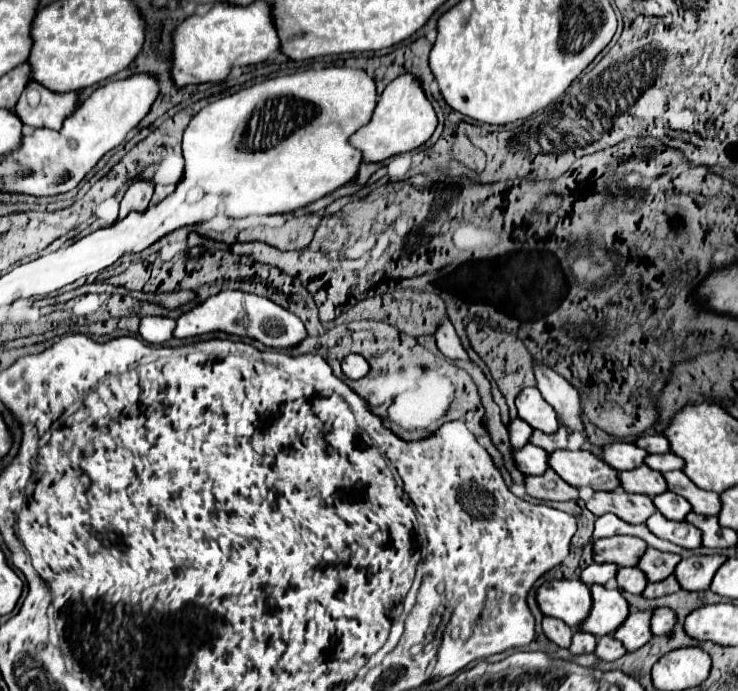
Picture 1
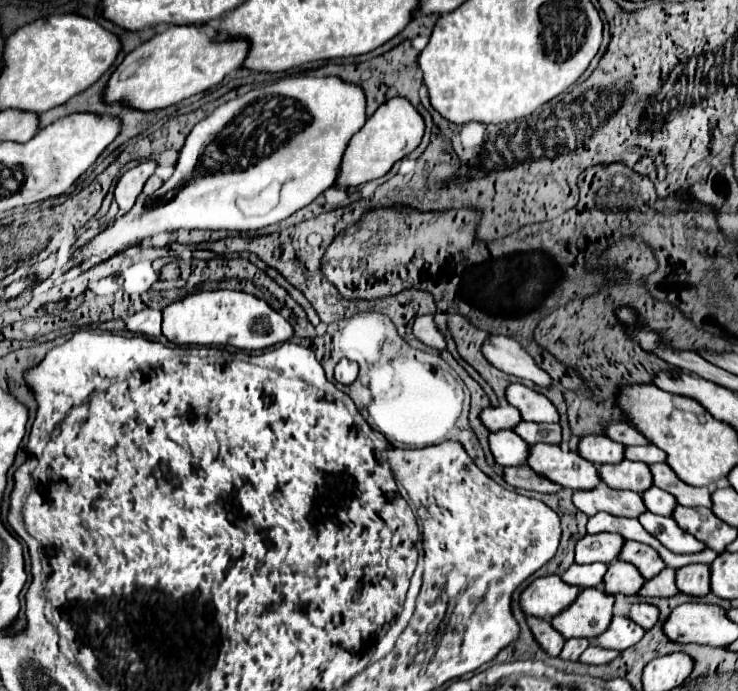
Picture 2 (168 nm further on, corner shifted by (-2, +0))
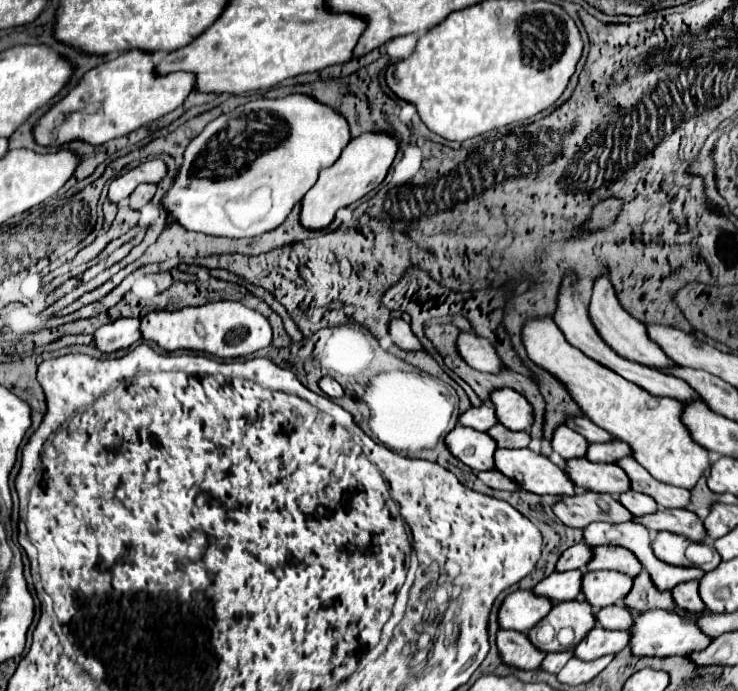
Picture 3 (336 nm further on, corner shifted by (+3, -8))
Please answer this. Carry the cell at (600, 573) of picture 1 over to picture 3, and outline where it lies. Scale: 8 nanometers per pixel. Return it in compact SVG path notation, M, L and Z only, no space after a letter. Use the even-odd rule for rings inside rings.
M578 570L554 572L552 576L546 576L540 584L536 584L532 592L552 602L576 600L580 596L580 580L582 580L582 572Z

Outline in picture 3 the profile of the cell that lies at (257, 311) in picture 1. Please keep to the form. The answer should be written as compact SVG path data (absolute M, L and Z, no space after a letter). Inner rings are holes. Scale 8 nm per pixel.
M210 302L198 308L150 312L140 320L140 334L144 340L156 342L160 348L168 352L194 350L208 352L218 358L246 356L260 348L270 346L272 342L272 328L268 320L240 302Z

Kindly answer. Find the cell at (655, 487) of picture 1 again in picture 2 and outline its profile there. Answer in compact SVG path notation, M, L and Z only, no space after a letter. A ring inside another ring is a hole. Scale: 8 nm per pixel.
M623 460L619 464L605 464L599 466L601 480L615 490L633 490L645 492L653 486L653 474L645 462L629 462Z

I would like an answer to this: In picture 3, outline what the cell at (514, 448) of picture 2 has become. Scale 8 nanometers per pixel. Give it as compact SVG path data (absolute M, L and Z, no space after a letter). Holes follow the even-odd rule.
M456 426L444 438L446 448L462 464L472 470L492 470L494 468L494 450L496 442L486 434L472 428Z

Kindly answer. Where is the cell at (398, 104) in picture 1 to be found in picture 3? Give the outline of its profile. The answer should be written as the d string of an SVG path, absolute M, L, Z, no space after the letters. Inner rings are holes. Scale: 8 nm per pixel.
M362 134L348 142L336 164L320 172L318 182L306 192L304 200L300 202L300 224L308 230L324 230L332 220L338 208L344 208L362 196L366 196L370 190L374 190L384 178L386 172L398 152L398 140L388 134Z

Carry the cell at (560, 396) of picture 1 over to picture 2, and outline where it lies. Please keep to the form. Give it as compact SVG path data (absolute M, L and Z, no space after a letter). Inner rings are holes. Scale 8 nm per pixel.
M491 336L483 344L483 356L499 370L517 378L527 378L539 388L551 388L553 378L521 348L521 344L507 336Z

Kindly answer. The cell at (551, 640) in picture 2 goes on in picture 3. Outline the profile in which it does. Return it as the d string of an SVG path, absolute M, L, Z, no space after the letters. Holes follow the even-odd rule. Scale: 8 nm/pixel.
M498 630L496 646L502 662L518 670L534 670L546 656L544 652L536 650L536 646L528 640L526 634L514 630Z

